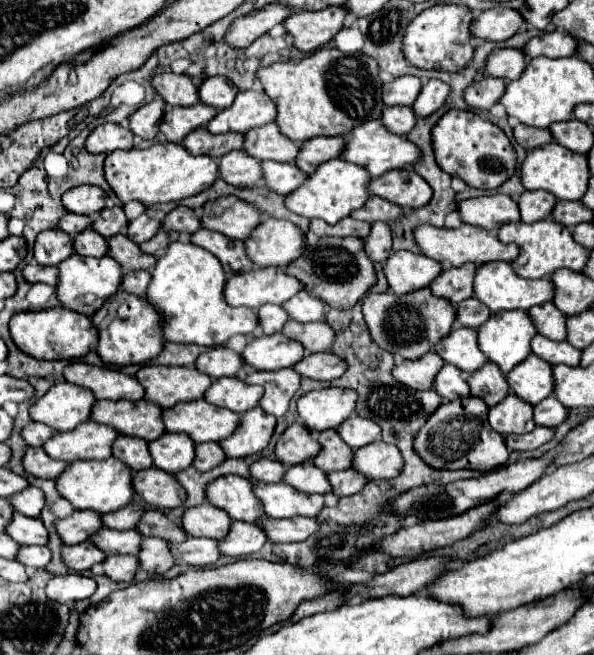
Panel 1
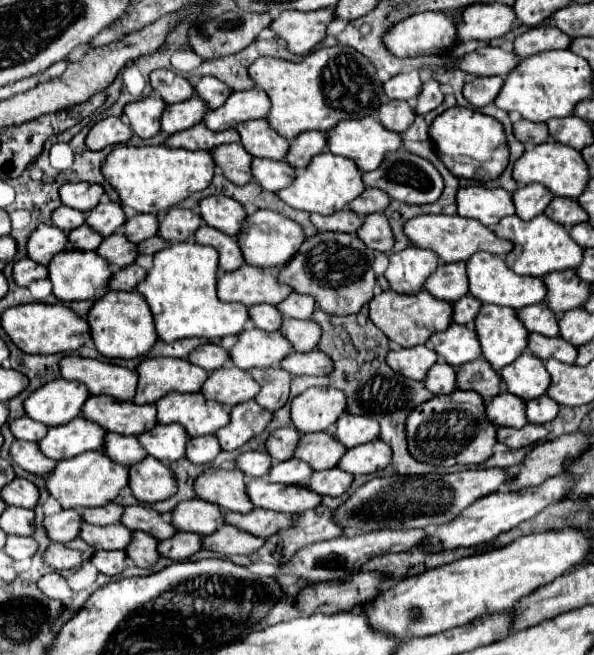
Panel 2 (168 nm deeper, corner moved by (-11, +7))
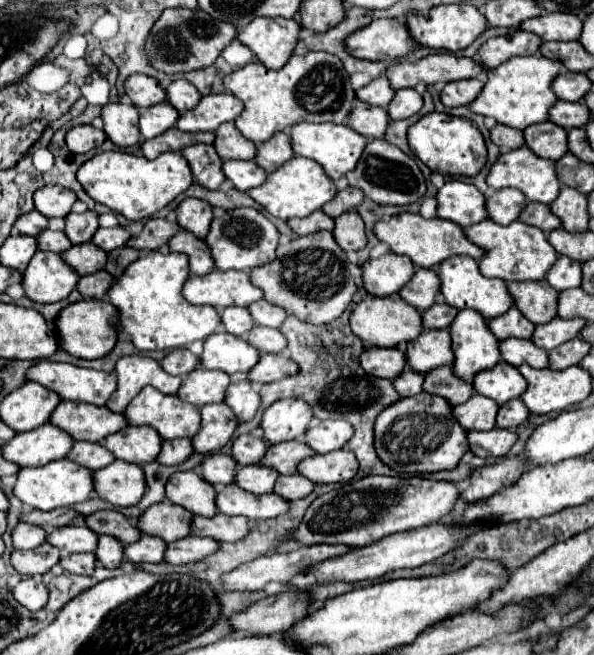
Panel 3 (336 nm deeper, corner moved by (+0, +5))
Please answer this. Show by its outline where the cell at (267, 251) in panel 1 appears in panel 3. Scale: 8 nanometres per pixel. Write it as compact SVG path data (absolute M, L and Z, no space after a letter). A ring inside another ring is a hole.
M238 207L238 209L226 211L218 219L212 219L206 243L212 251L212 259L216 261L216 269L250 271L254 267L272 263L276 259L274 251L278 245L278 231L260 211L252 207Z

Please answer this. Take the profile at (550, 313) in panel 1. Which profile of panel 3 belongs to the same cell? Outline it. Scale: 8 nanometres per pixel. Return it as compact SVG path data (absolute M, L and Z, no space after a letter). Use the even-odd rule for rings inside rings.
M516 307L508 309L504 315L490 319L488 327L492 331L492 335L496 335L498 341L508 339L508 337L520 337L520 339L530 339L532 331L534 331L534 323L530 323Z

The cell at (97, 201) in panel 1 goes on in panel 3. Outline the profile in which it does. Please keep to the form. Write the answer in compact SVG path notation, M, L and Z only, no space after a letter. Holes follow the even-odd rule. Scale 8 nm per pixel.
M48 185L34 193L34 209L46 217L66 217L72 211L74 201L76 195L58 185Z

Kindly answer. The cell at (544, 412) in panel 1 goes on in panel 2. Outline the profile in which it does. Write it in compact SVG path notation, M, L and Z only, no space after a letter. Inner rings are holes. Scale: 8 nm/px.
M543 395L537 399L527 401L527 419L531 423L551 423L559 413L559 405L555 405L555 401L551 401L551 397Z

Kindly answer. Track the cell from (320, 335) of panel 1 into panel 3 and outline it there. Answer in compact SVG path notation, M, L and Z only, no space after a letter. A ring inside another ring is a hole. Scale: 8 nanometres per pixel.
M252 327L248 335L244 337L252 347L256 347L260 353L280 353L288 343L284 335L278 329L268 329L268 327Z

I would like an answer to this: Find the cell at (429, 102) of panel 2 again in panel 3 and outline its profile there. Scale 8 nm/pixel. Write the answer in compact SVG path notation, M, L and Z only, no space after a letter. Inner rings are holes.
M400 89L394 93L394 99L388 105L388 117L392 121L408 119L416 115L422 107L422 97L416 93L416 89Z

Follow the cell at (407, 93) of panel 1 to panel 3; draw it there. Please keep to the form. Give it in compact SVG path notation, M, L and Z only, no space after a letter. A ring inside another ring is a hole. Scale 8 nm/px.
M376 77L366 87L356 91L358 101L364 101L364 103L376 105L376 107L388 107L392 97L394 97L394 89L390 87L386 77Z

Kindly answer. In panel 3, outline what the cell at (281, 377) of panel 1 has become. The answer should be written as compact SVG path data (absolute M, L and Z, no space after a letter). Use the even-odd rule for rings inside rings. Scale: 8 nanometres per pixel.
M244 379L244 381L228 387L228 391L224 395L224 403L232 409L238 423L246 423L254 417L256 409L260 407L260 395L258 395L256 387L248 379Z

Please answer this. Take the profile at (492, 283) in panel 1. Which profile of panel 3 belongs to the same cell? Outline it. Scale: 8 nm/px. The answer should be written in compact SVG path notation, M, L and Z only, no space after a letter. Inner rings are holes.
M468 255L450 257L444 263L438 263L434 269L440 277L440 295L444 297L444 303L448 303L450 307L474 309L474 311L480 311L480 315L484 315L484 319L494 319L498 315L504 315L514 305L514 301L506 289L506 283L502 279L486 279L480 273L478 263L474 259L470 259Z

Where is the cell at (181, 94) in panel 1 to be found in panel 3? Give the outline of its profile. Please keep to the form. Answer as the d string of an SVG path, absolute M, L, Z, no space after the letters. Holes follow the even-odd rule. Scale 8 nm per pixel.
M130 75L124 81L124 93L136 107L150 107L156 103L164 103L164 89L158 85L156 79L148 75Z

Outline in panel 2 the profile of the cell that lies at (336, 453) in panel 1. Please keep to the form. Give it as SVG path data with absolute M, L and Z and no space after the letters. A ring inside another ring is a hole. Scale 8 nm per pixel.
M329 431L307 433L301 437L301 443L295 451L295 457L307 461L315 471L337 467L347 449L335 441L335 435Z

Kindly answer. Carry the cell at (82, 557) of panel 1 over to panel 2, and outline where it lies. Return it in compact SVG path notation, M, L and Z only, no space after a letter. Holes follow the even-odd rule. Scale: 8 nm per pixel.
M53 543L45 551L45 563L51 565L51 567L55 567L57 571L61 571L61 569L73 569L73 567L81 567L81 563L89 561L91 555L93 555L91 547L75 549L75 547L69 547L67 543Z

